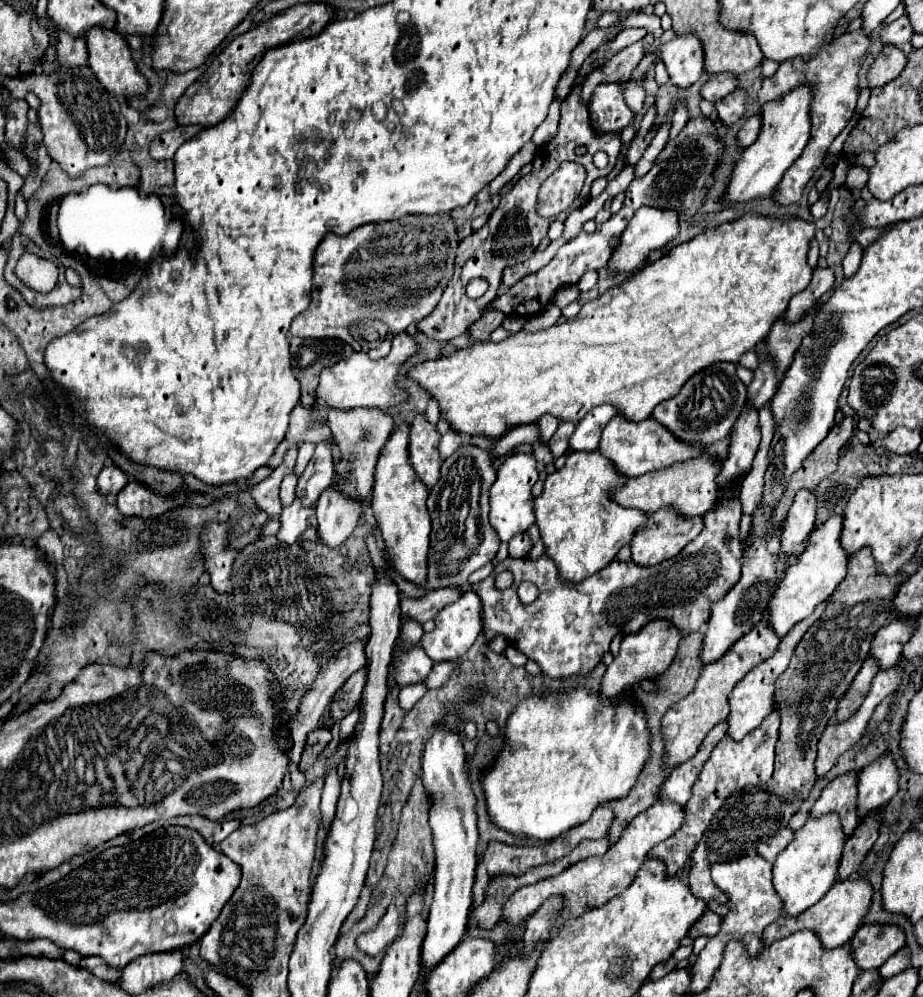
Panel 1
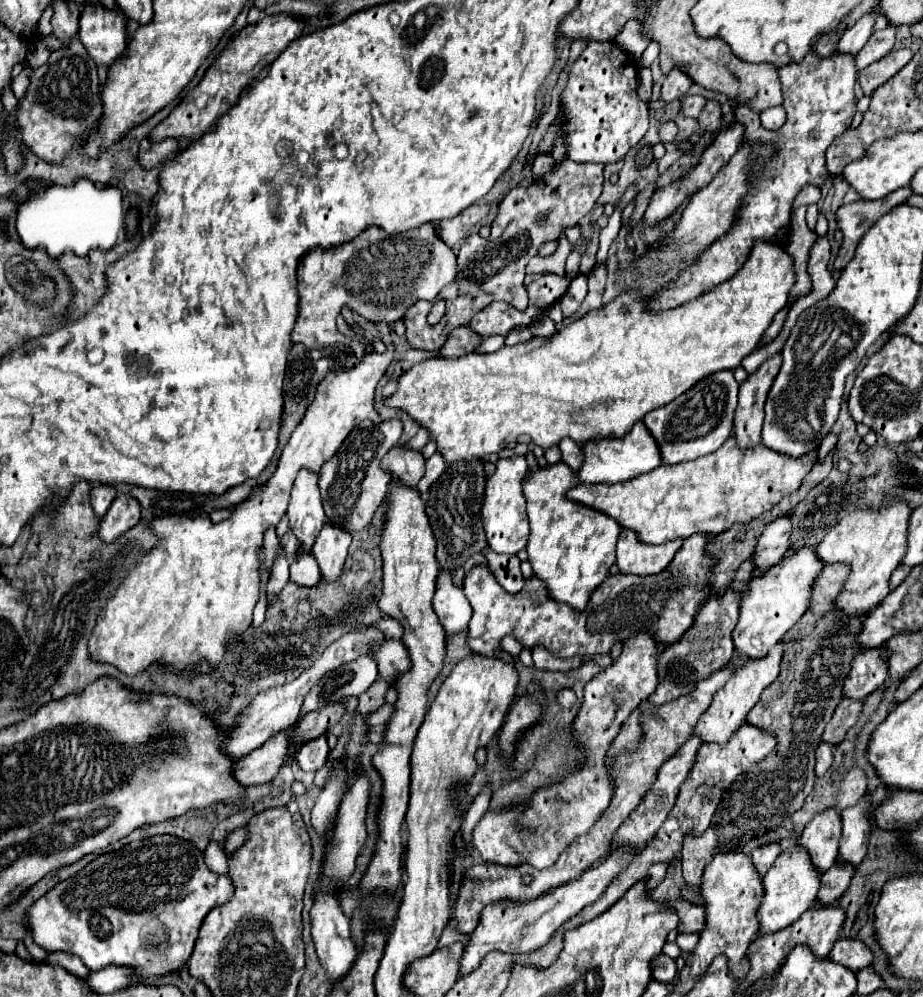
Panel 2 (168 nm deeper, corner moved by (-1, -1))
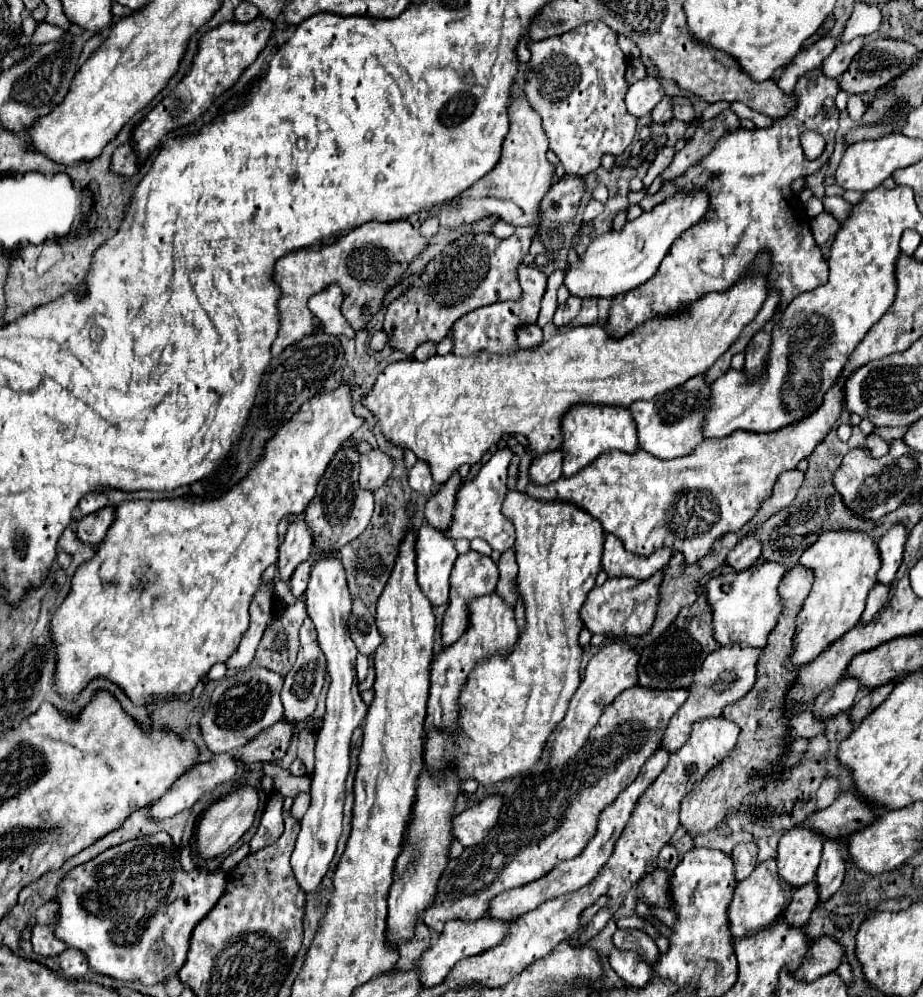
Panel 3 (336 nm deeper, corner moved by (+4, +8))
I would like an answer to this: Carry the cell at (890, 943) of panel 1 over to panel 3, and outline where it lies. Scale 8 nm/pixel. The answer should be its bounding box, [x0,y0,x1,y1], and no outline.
[795,939,843,981]

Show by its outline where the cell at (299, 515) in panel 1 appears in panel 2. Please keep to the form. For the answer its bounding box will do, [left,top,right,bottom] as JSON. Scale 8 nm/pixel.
[266,548,288,606]

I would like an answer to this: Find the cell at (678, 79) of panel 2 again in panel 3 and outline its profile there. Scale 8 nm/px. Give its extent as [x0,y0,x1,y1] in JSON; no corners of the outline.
[625,77,665,117]

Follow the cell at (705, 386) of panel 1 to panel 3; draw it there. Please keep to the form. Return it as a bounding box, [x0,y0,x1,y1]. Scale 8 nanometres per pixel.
[629,375,711,459]

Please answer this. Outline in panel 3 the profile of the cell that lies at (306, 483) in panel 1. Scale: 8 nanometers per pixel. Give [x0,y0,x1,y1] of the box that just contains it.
[279,515,311,581]

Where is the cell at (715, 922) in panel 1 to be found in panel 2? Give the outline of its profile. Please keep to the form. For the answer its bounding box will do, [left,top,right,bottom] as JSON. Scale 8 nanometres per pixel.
[668,898,704,932]

